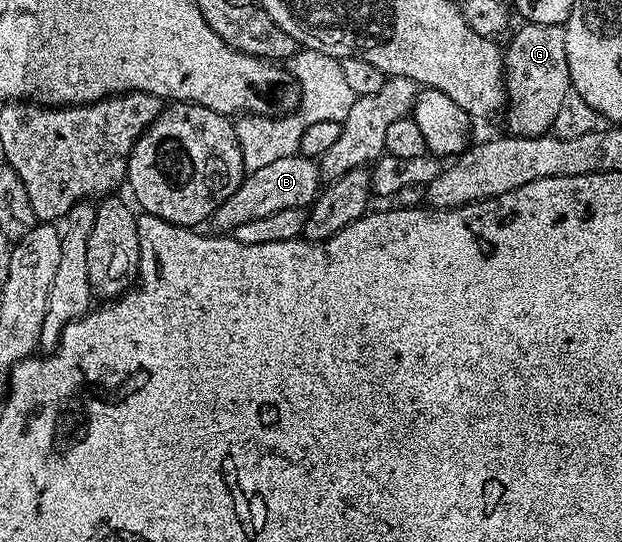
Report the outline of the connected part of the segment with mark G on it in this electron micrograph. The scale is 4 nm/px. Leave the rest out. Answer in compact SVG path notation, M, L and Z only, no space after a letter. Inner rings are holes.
M527 22L505 46L505 115L512 135L533 138L546 135L559 118L567 93L572 93L569 60L565 52L566 29L553 24Z

